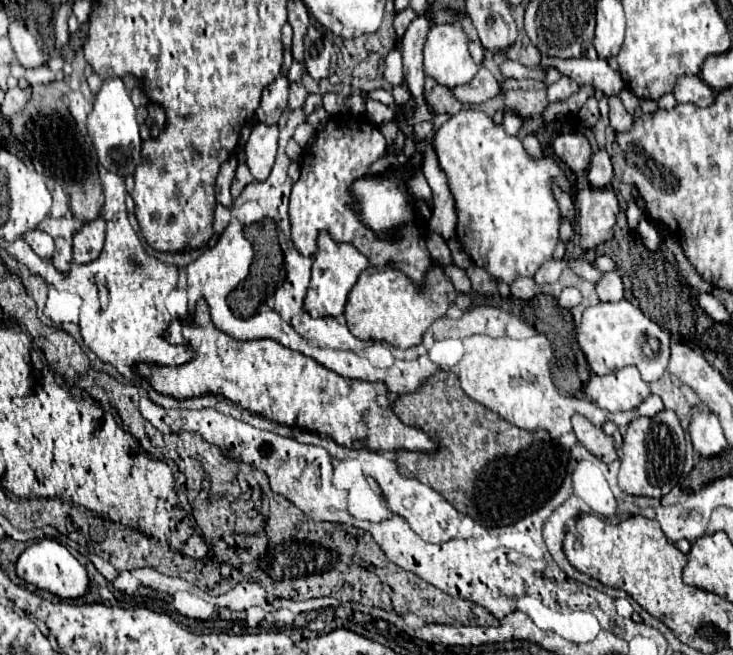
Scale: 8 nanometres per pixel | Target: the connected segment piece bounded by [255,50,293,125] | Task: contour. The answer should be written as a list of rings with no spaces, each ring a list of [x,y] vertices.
[[[285,50],[283,55],[283,69],[279,73],[279,77],[263,91],[261,97],[261,105],[255,111],[257,121],[267,123],[267,125],[275,125],[281,117],[281,113],[287,109],[287,97],[289,97],[289,81],[287,81],[287,69],[293,62],[291,50]]]

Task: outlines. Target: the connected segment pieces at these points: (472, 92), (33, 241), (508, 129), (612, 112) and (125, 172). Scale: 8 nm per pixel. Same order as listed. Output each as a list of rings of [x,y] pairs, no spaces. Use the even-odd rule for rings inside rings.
[[[481,67],[479,73],[473,77],[473,81],[469,81],[469,85],[459,85],[457,89],[453,89],[453,97],[459,99],[465,105],[473,105],[473,103],[483,103],[489,97],[497,95],[501,91],[499,83],[495,81],[495,77]]]
[[[29,231],[23,235],[23,239],[29,243],[29,247],[41,257],[41,259],[51,259],[53,255],[53,237],[49,237],[43,231]]]
[[[513,111],[505,113],[505,119],[503,119],[503,129],[505,129],[505,133],[517,135],[519,129],[521,129],[521,125],[523,125],[523,121],[521,121],[521,117],[519,117],[517,113],[513,113]]]
[[[617,97],[609,99],[609,119],[611,119],[611,129],[617,133],[627,133],[633,125],[633,117],[625,111],[623,103]]]
[[[107,77],[103,81],[101,91],[95,95],[95,107],[87,117],[87,129],[89,129],[89,137],[93,141],[97,159],[105,169],[109,169],[111,173],[117,173],[121,179],[135,173],[135,167],[141,161],[141,137],[139,137],[139,125],[135,119],[135,107],[119,77]]]

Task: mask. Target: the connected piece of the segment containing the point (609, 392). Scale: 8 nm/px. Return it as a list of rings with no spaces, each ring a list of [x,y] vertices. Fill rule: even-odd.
[[[623,367],[603,377],[591,373],[583,391],[597,407],[617,413],[637,409],[637,405],[647,399],[649,385],[641,379],[635,367]]]

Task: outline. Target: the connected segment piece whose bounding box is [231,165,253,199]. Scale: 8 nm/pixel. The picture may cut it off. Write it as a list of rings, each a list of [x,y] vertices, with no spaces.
[[[239,165],[237,167],[237,173],[235,173],[235,179],[233,179],[233,185],[231,185],[231,195],[233,199],[237,199],[241,195],[241,191],[253,181],[253,175],[249,173],[247,165]]]

